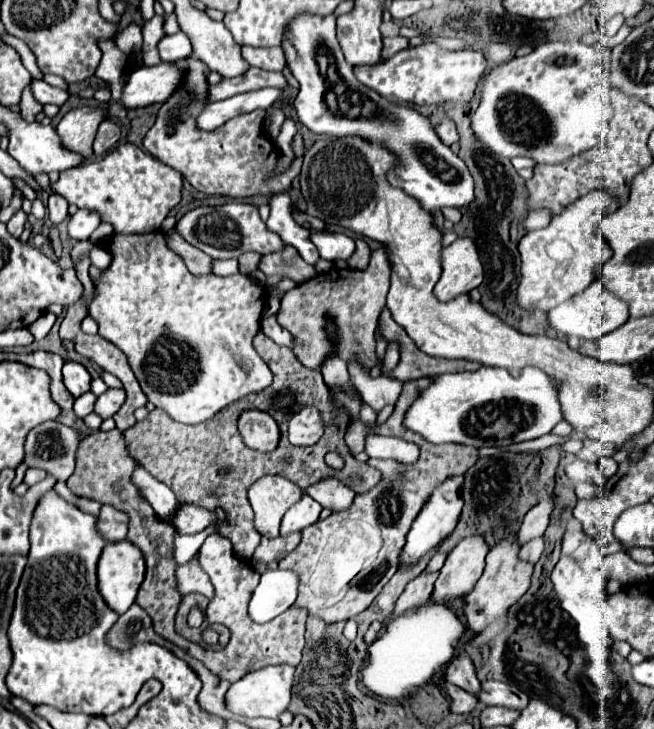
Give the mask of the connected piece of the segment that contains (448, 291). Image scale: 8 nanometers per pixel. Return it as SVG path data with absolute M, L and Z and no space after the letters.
M457 239L441 251L441 279L435 285L435 297L439 301L451 301L477 289L483 281L483 265L473 241Z

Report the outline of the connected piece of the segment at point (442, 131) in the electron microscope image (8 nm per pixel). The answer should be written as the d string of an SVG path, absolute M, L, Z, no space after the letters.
M445 119L441 125L437 125L437 133L439 137L447 143L447 145L453 145L455 141L459 141L459 133L457 133L457 127L451 119Z

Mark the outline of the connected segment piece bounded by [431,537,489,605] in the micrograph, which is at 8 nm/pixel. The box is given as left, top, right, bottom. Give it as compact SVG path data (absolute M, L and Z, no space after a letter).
M465 537L449 555L435 581L431 603L447 605L453 599L465 597L475 587L485 569L485 557L489 553L483 537Z

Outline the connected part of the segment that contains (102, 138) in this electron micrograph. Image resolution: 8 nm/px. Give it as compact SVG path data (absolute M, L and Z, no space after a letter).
M105 119L101 125L99 125L99 131L97 131L97 137L95 137L95 143L93 143L93 151L95 151L95 157L103 157L109 149L115 147L115 143L121 139L121 129L117 123L113 123L111 119Z

